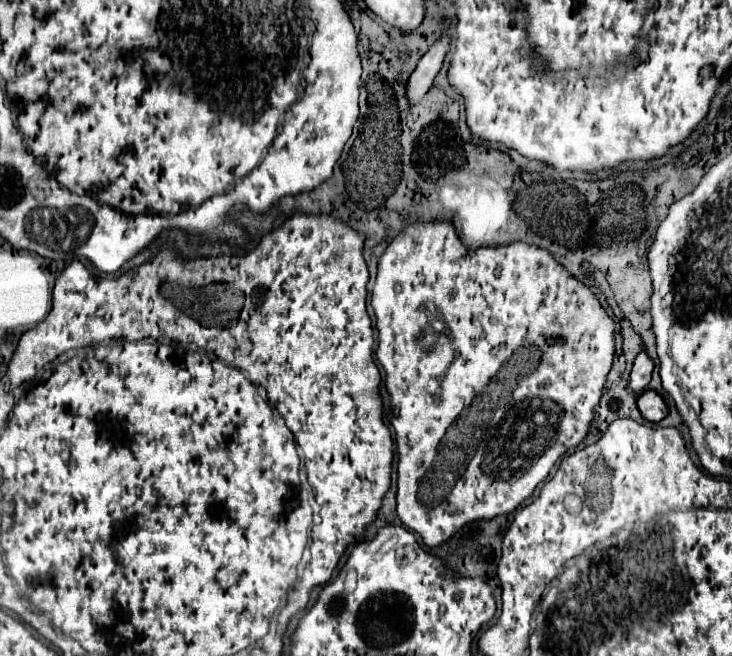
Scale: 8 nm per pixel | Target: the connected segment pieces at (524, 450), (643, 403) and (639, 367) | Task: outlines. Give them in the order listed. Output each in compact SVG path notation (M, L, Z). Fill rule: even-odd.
M427 222L407 226L385 250L378 262L377 280L373 286L373 310L377 316L377 361L383 366L387 378L385 386L391 398L391 424L395 428L397 452L399 452L399 480L397 480L397 514L401 522L413 532L421 534L429 548L449 540L461 526L473 520L491 520L497 514L513 512L523 500L527 500L535 486L543 482L557 458L575 448L593 420L593 408L603 396L605 376L613 364L613 318L605 314L593 292L575 280L551 254L543 248L513 242L509 246L483 246L479 250L467 250L451 222Z
M645 390L639 396L637 406L639 406L643 418L647 418L649 422L659 422L659 420L663 420L667 416L667 406L665 406L663 398L653 390Z
M641 352L635 358L635 364L633 364L633 370L631 370L631 376L629 376L629 390L641 392L649 384L651 372L653 372L653 362L645 352Z

